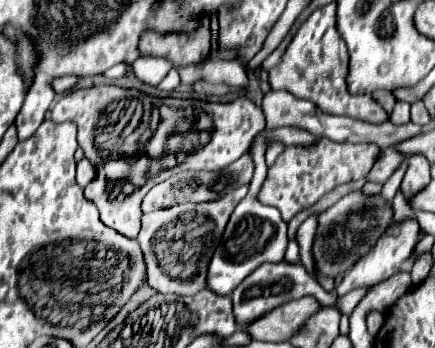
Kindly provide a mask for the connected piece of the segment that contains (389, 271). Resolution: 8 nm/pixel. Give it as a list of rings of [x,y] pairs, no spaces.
[[[405,221],[399,225],[399,235],[393,237],[391,229],[385,231],[385,237],[377,241],[373,253],[367,253],[349,273],[345,273],[343,281],[337,285],[337,297],[343,297],[351,289],[377,285],[389,279],[393,273],[399,273],[401,263],[411,255],[419,237],[417,221]]]

